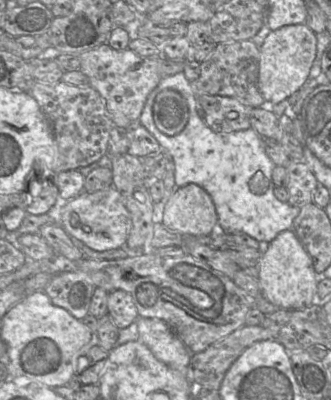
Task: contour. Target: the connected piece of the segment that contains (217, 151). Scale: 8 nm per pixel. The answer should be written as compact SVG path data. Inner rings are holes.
M183 72L165 76L148 95L139 123L158 141L161 149L169 154L175 165L175 184L183 187L197 184L212 198L219 227L227 233L245 233L259 243L271 242L279 233L293 229L300 208L279 201L274 195L272 180L275 164L268 157L263 138L253 128L231 133L216 133L204 122L197 111L197 94ZM172 89L187 101L189 119L183 131L174 136L163 134L153 117L154 101L160 91Z

